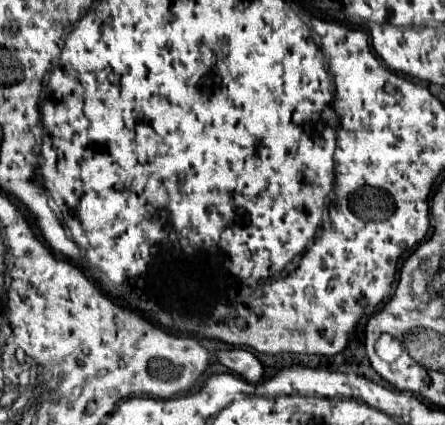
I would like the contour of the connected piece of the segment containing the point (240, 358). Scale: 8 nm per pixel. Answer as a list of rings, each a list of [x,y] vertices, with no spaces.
[[[234,348],[234,350],[224,350],[224,352],[218,352],[216,358],[226,366],[230,368],[232,372],[240,374],[244,380],[252,382],[252,384],[258,384],[262,378],[264,378],[264,366],[260,364],[260,360],[248,352],[248,350],[242,350],[242,348]]]

